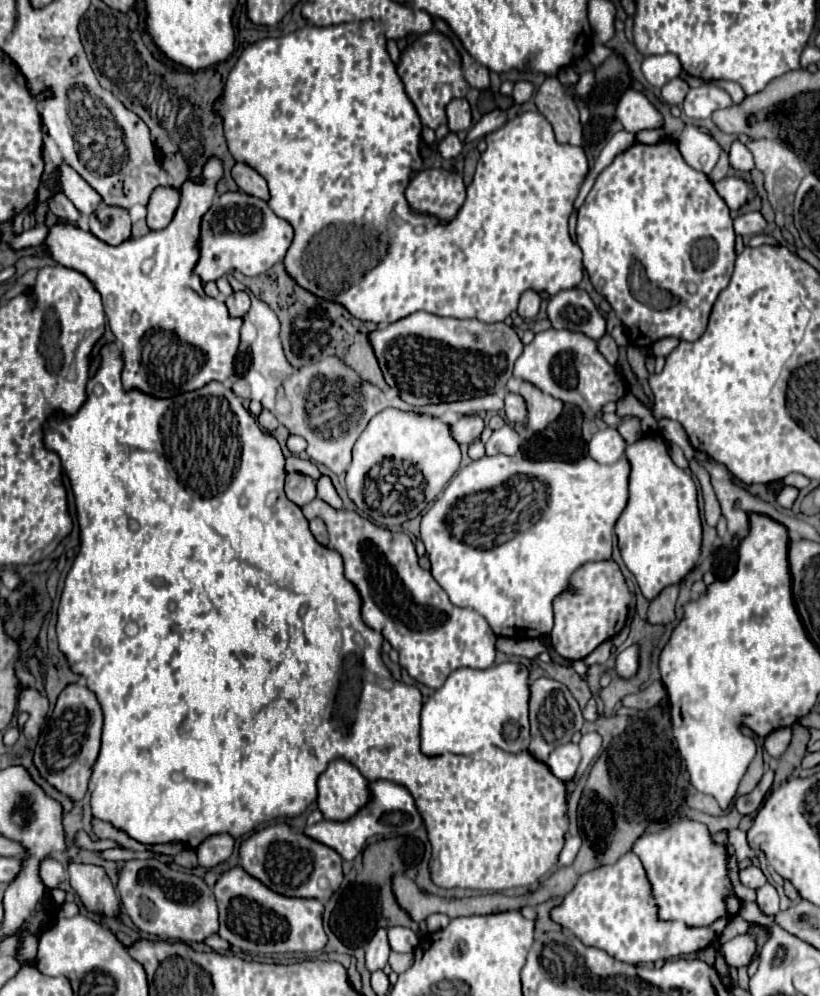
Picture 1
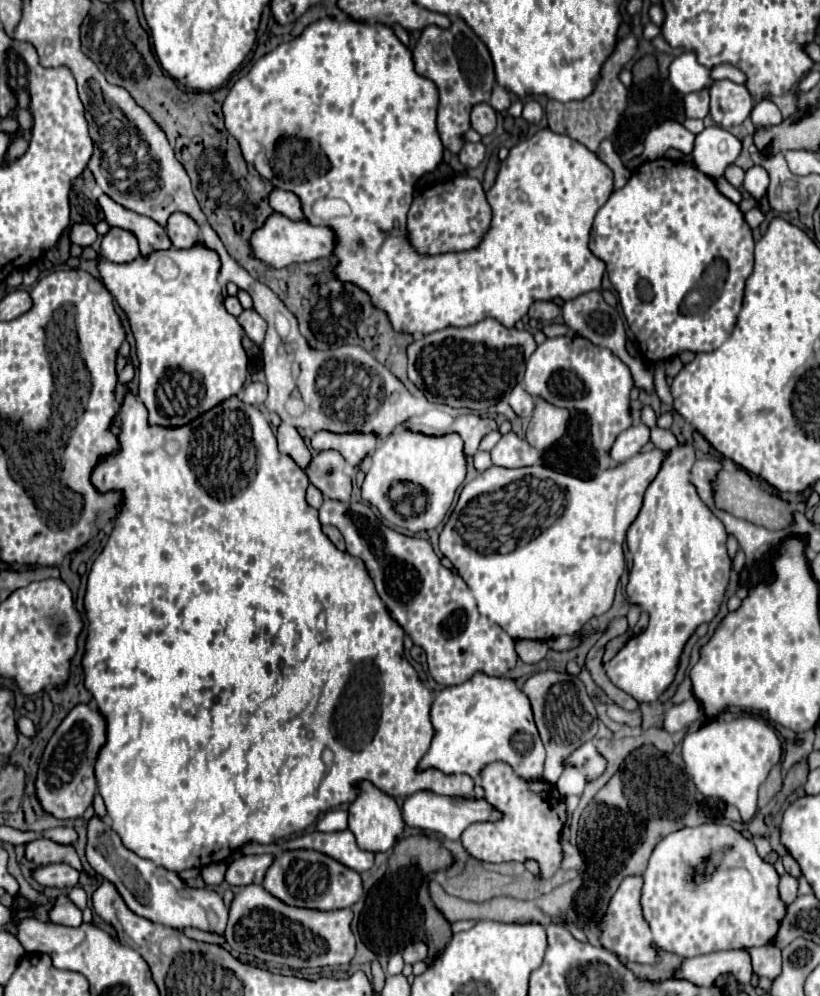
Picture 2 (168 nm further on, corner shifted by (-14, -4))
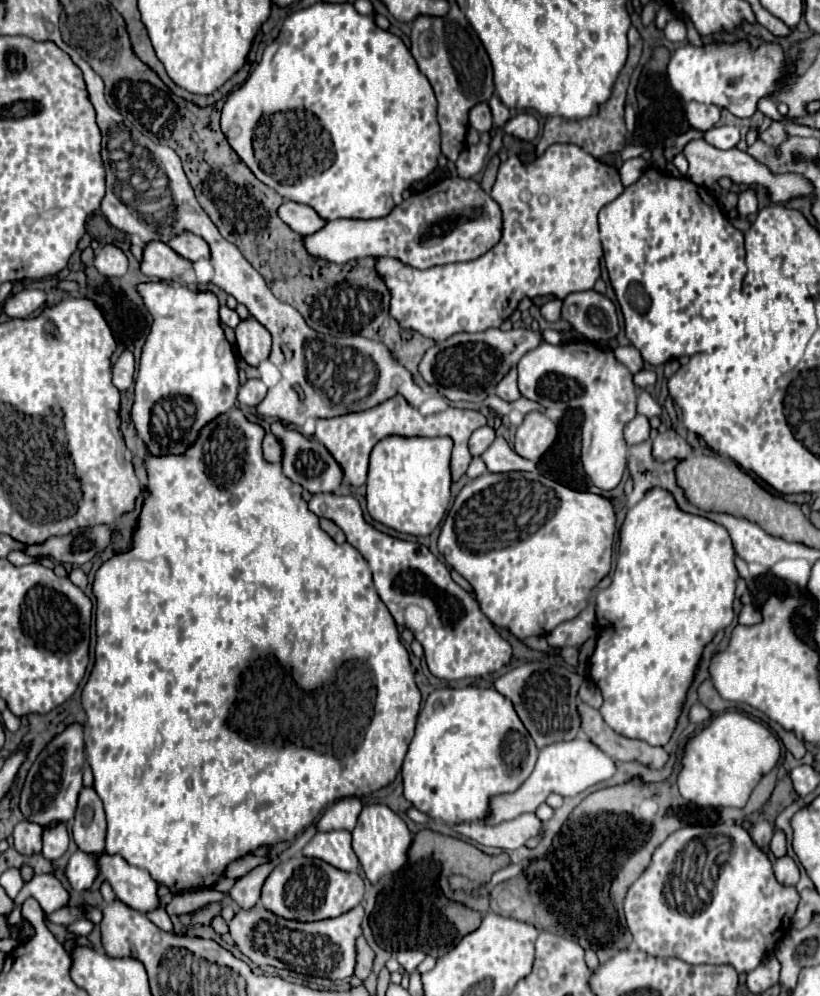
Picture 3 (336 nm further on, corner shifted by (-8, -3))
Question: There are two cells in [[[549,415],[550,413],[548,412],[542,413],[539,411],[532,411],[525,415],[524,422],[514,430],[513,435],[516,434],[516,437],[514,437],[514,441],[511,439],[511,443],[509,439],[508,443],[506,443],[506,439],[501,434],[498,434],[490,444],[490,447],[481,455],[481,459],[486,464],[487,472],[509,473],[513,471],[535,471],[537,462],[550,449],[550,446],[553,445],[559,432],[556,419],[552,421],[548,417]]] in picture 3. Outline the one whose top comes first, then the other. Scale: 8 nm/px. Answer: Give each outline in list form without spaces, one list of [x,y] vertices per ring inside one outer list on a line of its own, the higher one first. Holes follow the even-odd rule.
[[[532,411],[525,415],[524,422],[513,432],[513,435],[516,434],[514,441],[511,439],[512,448],[518,455],[521,455],[524,459],[529,459],[529,461],[539,462],[544,453],[550,449],[550,446],[552,446],[555,439],[557,439],[559,430],[556,419],[552,421],[552,419],[548,417],[549,415],[550,413],[548,412],[542,413],[539,411]]]
[[[501,434],[494,438],[490,447],[482,453],[481,459],[484,460],[489,473],[532,472],[537,468],[537,462],[529,461],[518,455],[509,439],[506,443],[506,439]]]

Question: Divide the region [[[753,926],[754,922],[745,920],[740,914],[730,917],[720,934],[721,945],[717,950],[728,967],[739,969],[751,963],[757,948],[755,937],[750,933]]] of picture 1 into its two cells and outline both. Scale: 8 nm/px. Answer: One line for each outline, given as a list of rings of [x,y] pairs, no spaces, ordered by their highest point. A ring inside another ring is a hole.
[[[735,914],[730,917],[730,921],[724,927],[722,934],[720,934],[719,942],[723,943],[732,940],[736,936],[741,936],[750,933],[750,929],[754,926],[754,922],[749,922],[740,916]]]
[[[751,933],[736,936],[730,941],[721,943],[717,952],[730,968],[748,967],[757,948],[754,939]]]

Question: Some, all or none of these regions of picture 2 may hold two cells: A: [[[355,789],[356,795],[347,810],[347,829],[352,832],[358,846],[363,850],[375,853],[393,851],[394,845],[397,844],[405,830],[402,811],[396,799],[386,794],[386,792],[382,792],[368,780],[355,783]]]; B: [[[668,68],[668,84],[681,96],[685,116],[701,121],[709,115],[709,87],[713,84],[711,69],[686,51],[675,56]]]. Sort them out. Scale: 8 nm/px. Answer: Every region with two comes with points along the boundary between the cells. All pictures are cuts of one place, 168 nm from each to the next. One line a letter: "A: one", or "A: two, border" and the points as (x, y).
A: one
B: two, border (708, 87), (704, 86), (681, 96)

